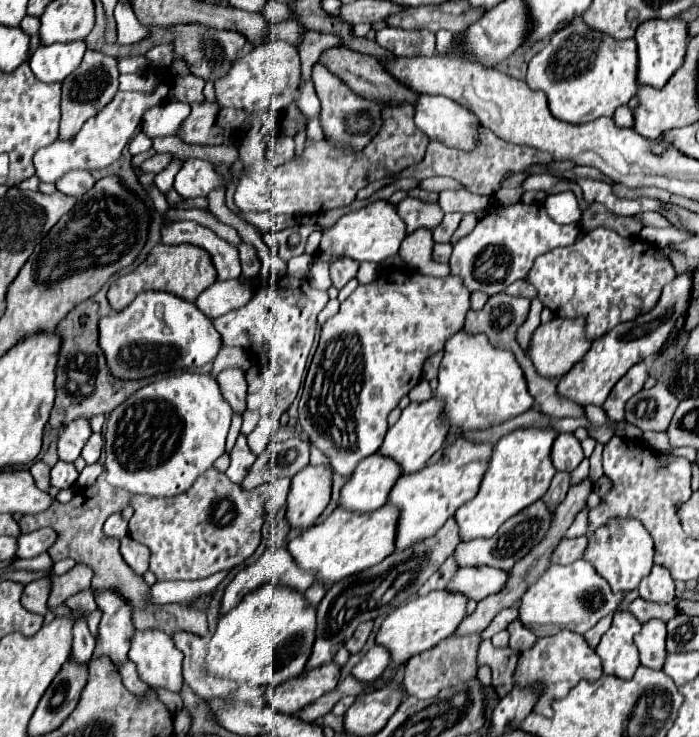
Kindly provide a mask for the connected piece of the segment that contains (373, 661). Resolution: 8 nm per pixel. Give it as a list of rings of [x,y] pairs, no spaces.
[[[374,644],[364,654],[364,658],[354,666],[352,674],[358,680],[362,680],[362,682],[374,682],[388,664],[390,664],[390,652],[388,652],[388,648],[382,648],[380,644]]]

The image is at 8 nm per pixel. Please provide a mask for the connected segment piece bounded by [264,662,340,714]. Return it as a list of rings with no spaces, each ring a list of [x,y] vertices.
[[[328,662],[318,670],[310,670],[300,674],[298,678],[290,678],[290,682],[284,682],[282,686],[268,688],[264,694],[266,706],[270,706],[274,712],[296,714],[320,696],[332,692],[338,684],[338,678],[340,668],[334,662]]]

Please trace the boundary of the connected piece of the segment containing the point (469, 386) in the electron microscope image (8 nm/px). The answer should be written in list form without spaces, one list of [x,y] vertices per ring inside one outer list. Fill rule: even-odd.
[[[464,332],[448,338],[444,346],[436,398],[444,402],[440,420],[456,430],[486,430],[534,406],[534,398],[526,388],[522,368],[514,354],[494,348],[482,334],[470,336]]]

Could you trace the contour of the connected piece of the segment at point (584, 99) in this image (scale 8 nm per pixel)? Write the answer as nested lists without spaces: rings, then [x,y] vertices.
[[[582,20],[572,22],[530,60],[526,84],[532,90],[546,92],[548,106],[558,120],[584,124],[600,116],[612,116],[618,106],[630,102],[640,86],[636,42],[614,42],[610,36],[590,30]]]

